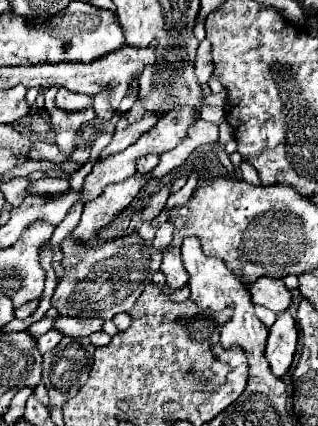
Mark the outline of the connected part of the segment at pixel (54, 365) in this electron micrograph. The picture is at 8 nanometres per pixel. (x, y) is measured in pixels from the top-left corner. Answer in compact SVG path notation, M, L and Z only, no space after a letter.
M62 338L60 344L44 354L42 380L48 388L50 408L62 408L88 380L94 346L88 338Z

